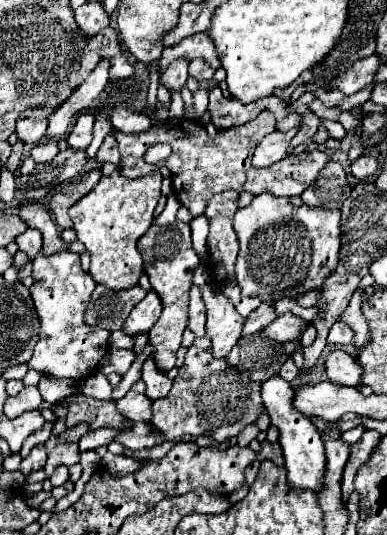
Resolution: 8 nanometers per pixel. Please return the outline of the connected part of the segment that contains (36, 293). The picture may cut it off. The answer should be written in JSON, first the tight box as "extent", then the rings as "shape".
{"extent":[28,251,110,379],"shape":[[[58,251],[46,257],[38,253],[32,259],[32,277],[34,285],[30,287],[32,301],[40,319],[40,337],[34,347],[34,355],[28,361],[28,367],[64,379],[82,379],[90,377],[98,369],[98,361],[108,351],[110,333],[98,327],[88,327],[84,323],[84,307],[96,287],[94,279],[82,271],[80,257],[72,251]]]}

